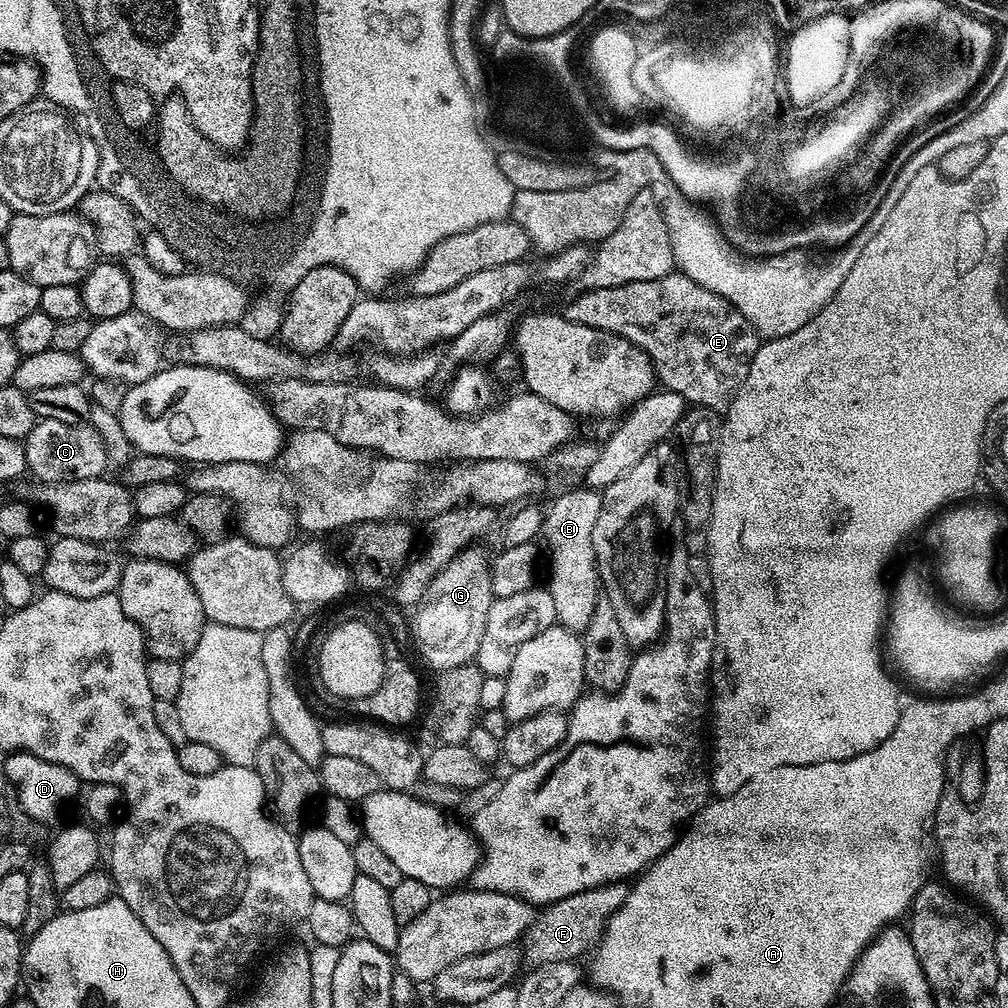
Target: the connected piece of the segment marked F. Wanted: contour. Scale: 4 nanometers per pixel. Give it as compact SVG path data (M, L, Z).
M624 882L603 884L547 905L522 937L523 963L532 968L541 968L544 964L554 962L576 962L583 952L591 953L599 945L600 937L604 935L604 927L626 902L629 891L629 885Z

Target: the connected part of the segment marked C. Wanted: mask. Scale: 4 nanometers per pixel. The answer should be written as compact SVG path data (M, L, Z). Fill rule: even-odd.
M37 419L34 430L23 440L27 471L33 472L37 481L46 484L65 484L75 480L98 480L110 463L108 448L102 434L94 430L91 423L66 425L64 422Z

